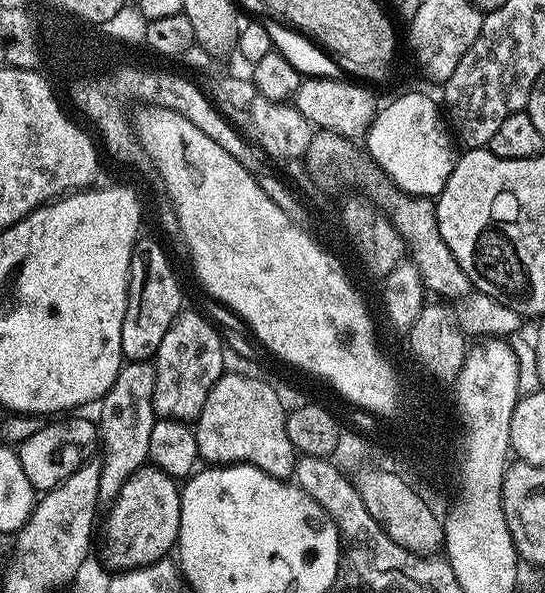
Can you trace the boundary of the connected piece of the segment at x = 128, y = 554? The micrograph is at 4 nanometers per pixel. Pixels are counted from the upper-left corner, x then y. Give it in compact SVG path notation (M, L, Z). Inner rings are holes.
M147 465L139 469L113 501L110 524L102 539L102 559L115 572L131 571L133 567L147 567L158 559L165 559L175 550L180 529L182 493L179 484L159 467Z

